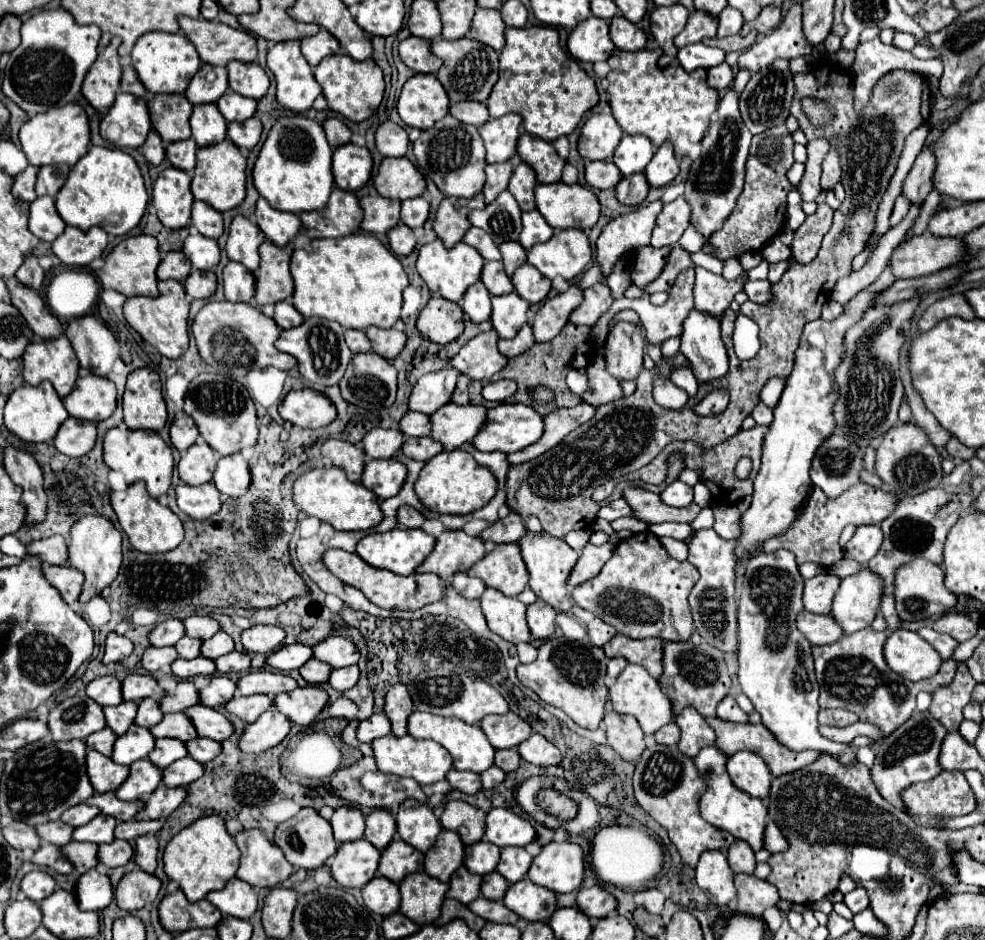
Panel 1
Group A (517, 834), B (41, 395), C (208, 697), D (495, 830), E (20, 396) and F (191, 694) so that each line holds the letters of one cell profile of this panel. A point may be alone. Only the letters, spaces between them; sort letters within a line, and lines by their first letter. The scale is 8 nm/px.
A D
B E
C
F

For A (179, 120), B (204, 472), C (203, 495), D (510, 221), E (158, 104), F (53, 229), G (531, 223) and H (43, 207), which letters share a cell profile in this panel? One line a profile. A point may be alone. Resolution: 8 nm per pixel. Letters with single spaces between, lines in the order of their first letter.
A E
B
C
D
F H
G

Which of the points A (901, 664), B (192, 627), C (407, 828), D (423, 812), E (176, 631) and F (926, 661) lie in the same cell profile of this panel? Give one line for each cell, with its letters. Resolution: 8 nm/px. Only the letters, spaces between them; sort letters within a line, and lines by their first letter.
A F
B
C D
E

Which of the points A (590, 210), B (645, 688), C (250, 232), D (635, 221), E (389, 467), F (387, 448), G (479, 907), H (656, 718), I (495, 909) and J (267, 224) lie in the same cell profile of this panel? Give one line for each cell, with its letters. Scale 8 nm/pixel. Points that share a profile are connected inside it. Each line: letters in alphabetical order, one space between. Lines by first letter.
A
B H
C
D
E
F
G I
J

